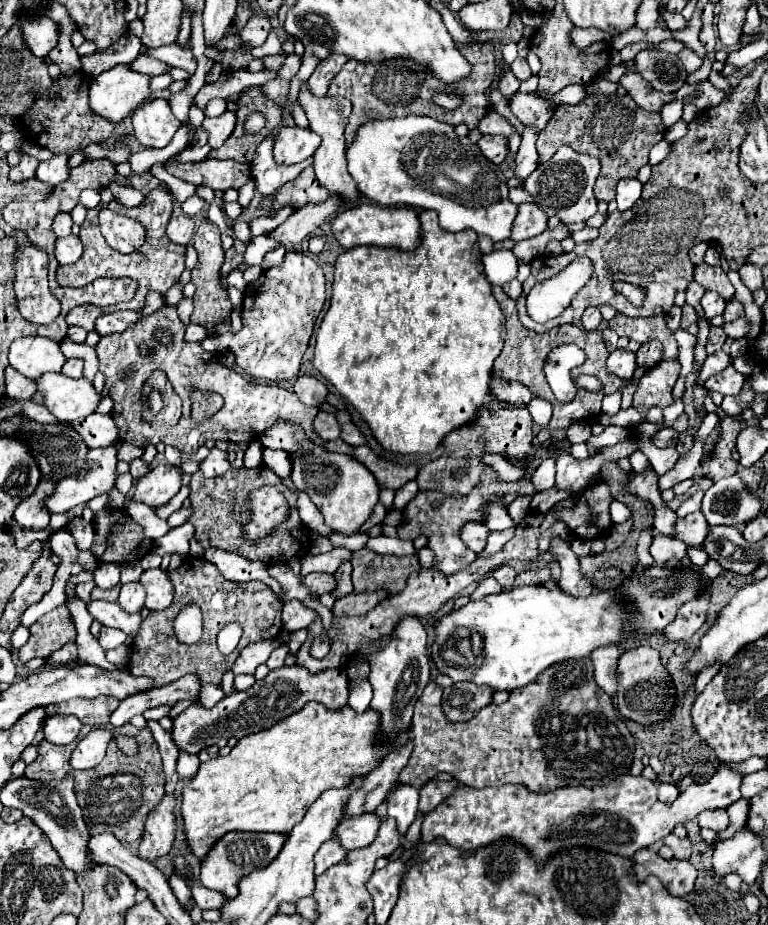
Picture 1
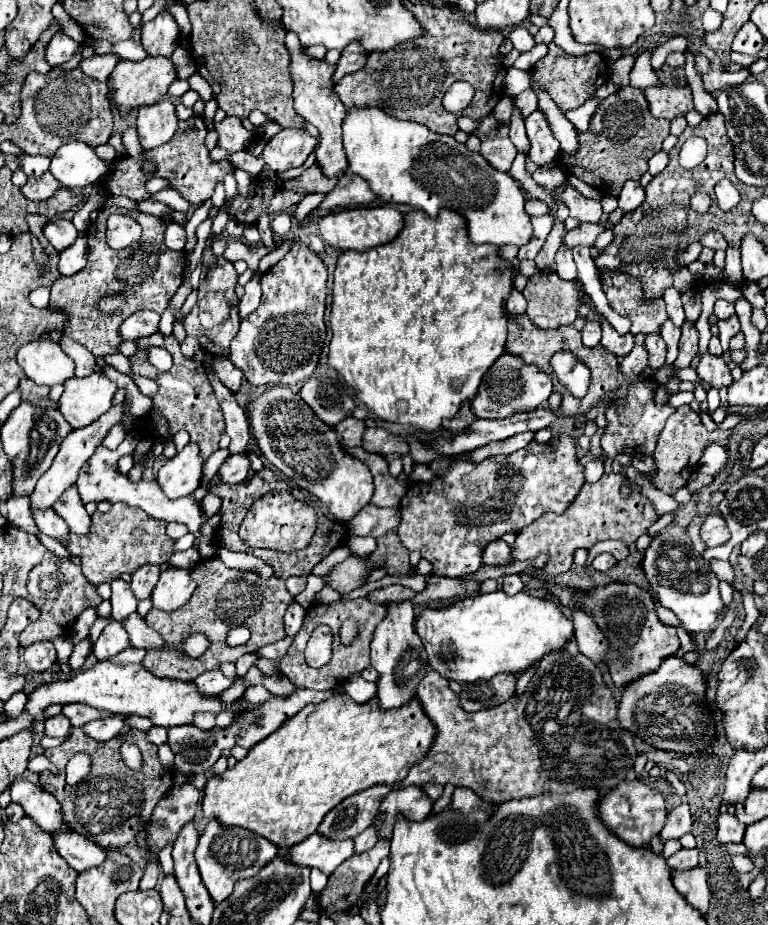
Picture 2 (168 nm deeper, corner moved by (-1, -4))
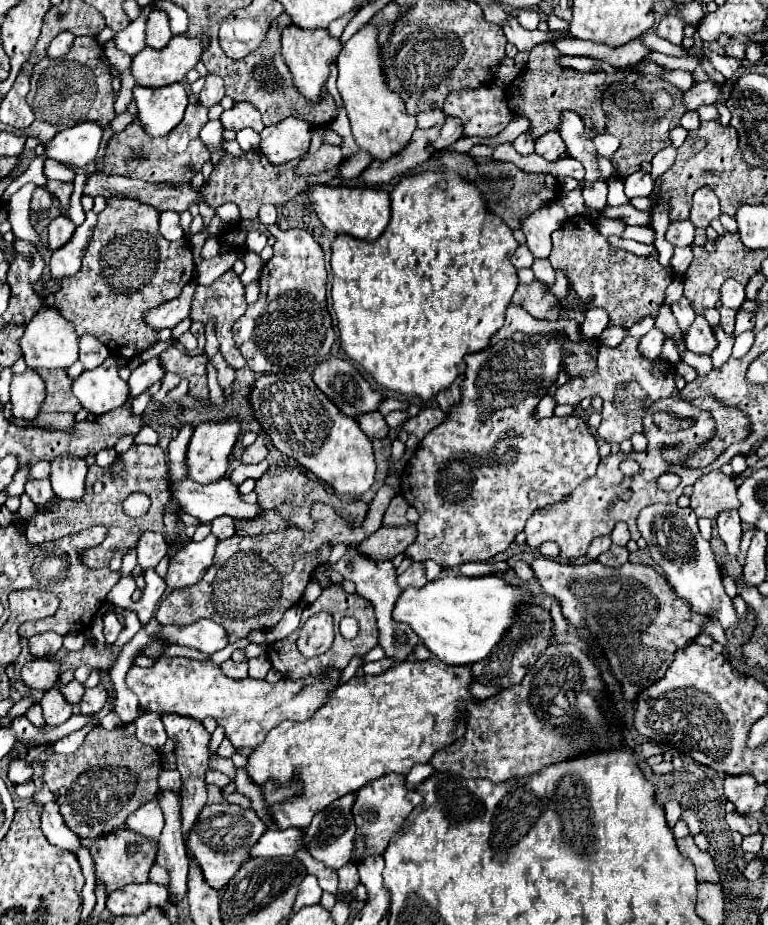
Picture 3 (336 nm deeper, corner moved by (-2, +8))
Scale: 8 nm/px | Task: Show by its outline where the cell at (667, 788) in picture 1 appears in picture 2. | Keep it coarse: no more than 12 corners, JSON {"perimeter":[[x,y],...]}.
{"perimeter":[[682,802],[668,814],[660,834],[680,838],[692,830],[692,814]]}

